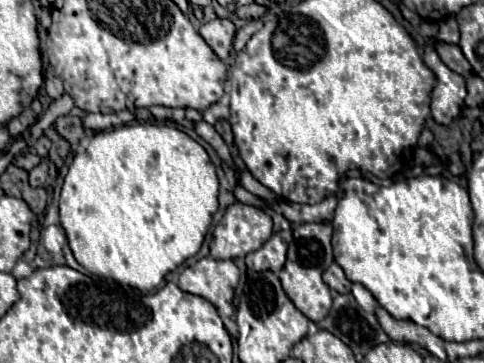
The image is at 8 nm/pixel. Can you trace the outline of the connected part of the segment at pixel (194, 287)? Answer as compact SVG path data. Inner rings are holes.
M212 257L200 259L194 267L186 267L180 273L180 289L198 297L208 299L220 313L222 319L234 315L234 289L238 285L240 271L234 261L216 261Z

